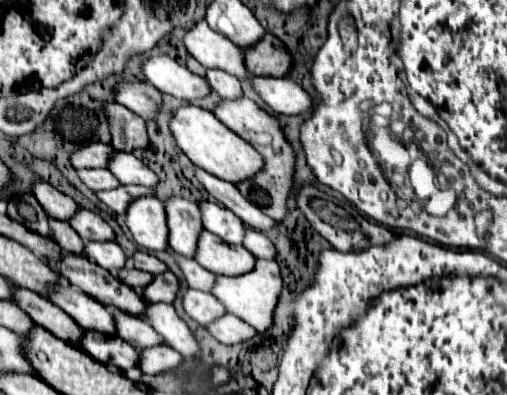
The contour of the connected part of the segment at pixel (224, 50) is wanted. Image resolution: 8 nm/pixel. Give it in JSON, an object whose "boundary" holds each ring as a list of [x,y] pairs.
{"boundary":[[[205,20],[189,28],[183,42],[189,54],[197,58],[205,68],[217,68],[237,78],[253,78],[245,66],[245,52],[229,42],[229,38],[223,34],[213,32]]]}

